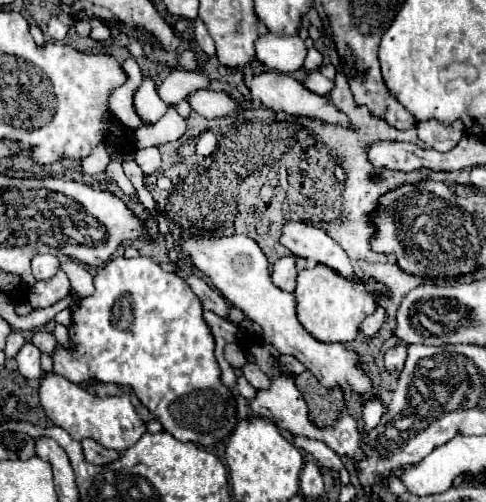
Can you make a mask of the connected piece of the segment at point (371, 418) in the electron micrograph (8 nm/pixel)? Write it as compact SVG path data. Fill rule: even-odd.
M374 398L364 400L364 414L362 414L362 418L364 418L364 430L370 432L372 428L376 428L376 424L380 422L384 412L386 412L386 406L382 402L378 402Z

